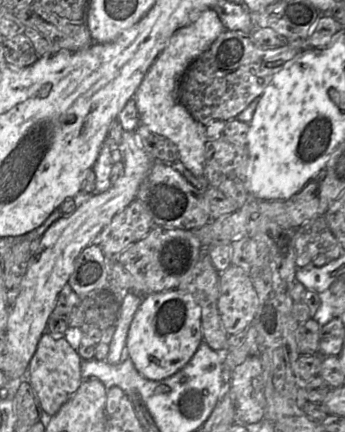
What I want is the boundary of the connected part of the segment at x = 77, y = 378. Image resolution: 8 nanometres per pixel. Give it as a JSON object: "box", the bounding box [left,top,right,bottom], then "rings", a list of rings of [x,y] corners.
{"box":[27,333,83,416],"rings":[[[49,333],[41,337],[27,371],[27,379],[36,392],[43,411],[54,416],[60,408],[78,391],[83,379],[82,359],[77,350],[64,338],[56,338]]]}

